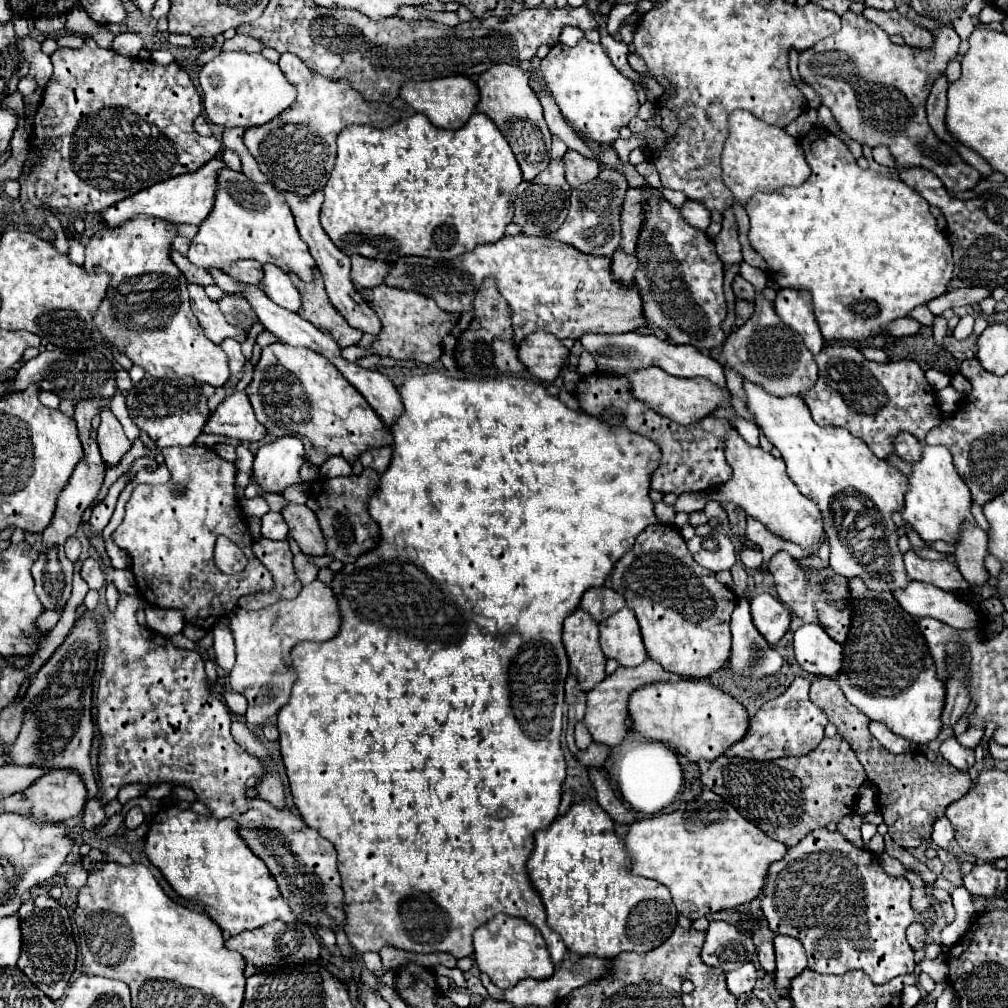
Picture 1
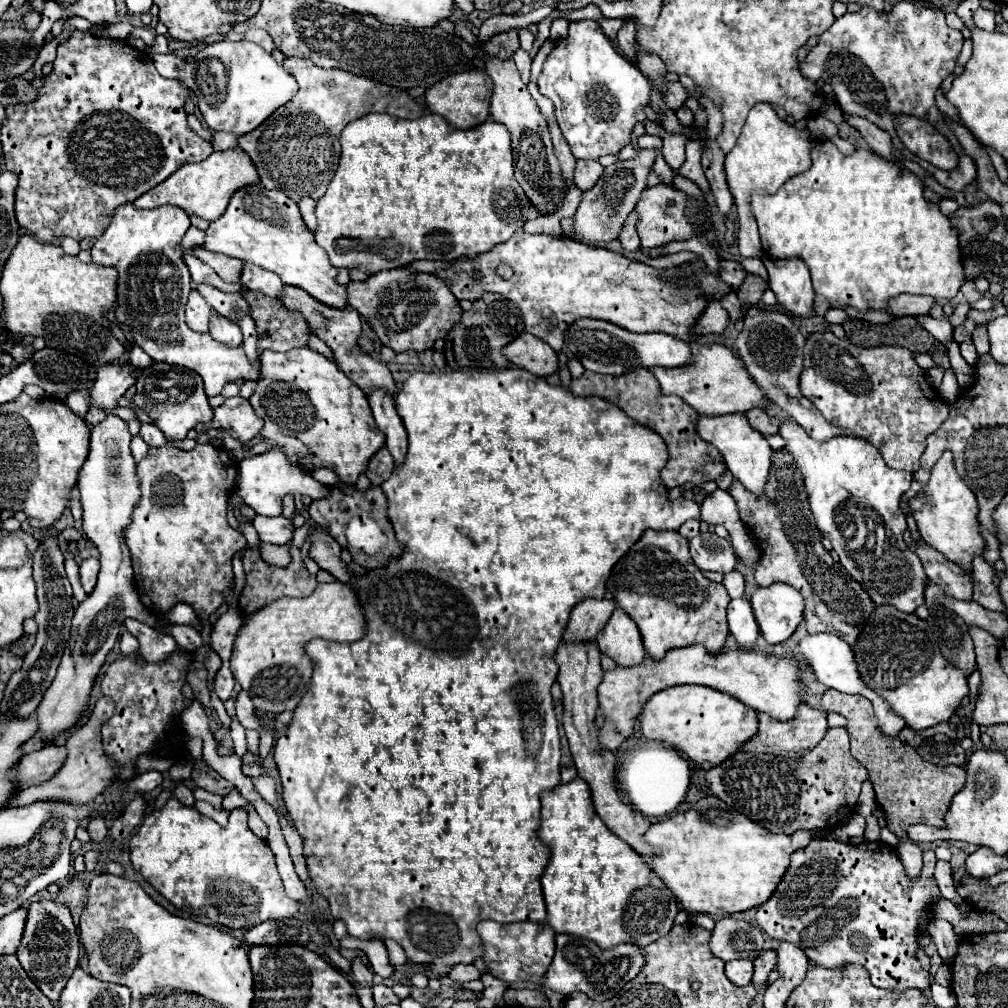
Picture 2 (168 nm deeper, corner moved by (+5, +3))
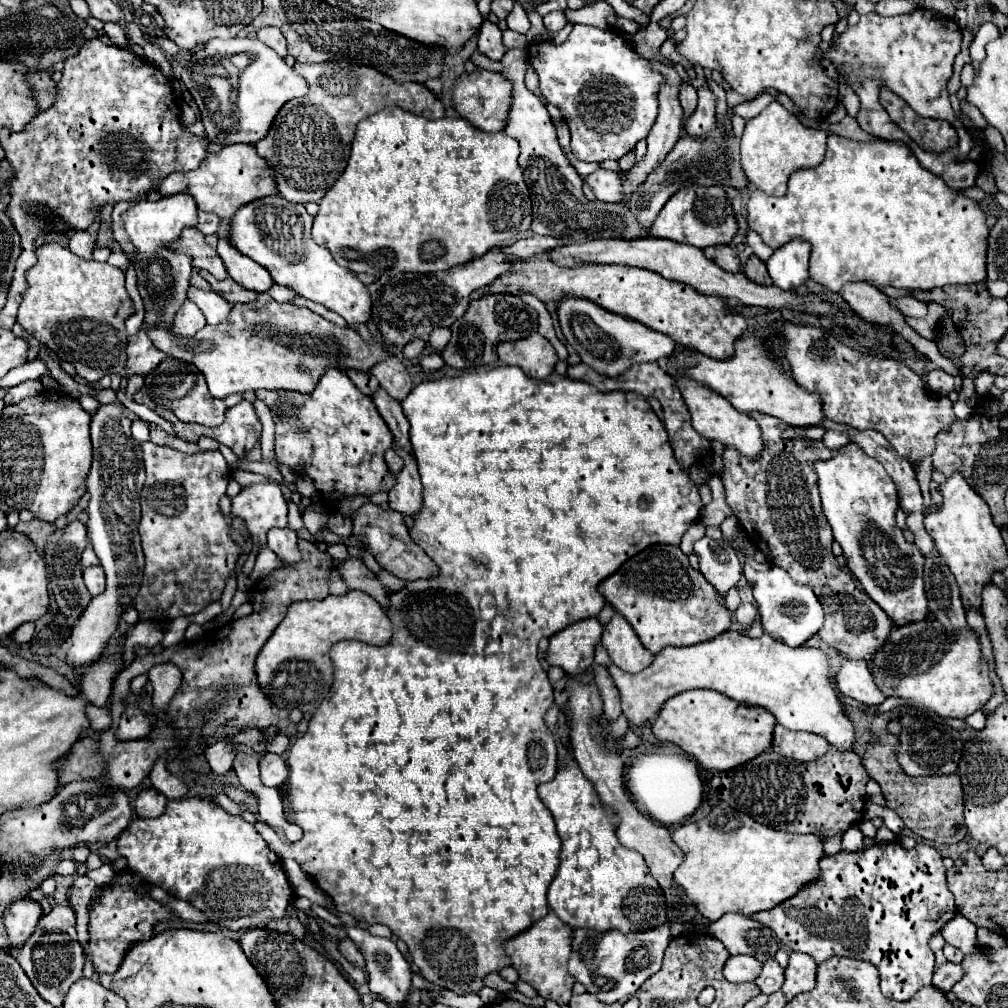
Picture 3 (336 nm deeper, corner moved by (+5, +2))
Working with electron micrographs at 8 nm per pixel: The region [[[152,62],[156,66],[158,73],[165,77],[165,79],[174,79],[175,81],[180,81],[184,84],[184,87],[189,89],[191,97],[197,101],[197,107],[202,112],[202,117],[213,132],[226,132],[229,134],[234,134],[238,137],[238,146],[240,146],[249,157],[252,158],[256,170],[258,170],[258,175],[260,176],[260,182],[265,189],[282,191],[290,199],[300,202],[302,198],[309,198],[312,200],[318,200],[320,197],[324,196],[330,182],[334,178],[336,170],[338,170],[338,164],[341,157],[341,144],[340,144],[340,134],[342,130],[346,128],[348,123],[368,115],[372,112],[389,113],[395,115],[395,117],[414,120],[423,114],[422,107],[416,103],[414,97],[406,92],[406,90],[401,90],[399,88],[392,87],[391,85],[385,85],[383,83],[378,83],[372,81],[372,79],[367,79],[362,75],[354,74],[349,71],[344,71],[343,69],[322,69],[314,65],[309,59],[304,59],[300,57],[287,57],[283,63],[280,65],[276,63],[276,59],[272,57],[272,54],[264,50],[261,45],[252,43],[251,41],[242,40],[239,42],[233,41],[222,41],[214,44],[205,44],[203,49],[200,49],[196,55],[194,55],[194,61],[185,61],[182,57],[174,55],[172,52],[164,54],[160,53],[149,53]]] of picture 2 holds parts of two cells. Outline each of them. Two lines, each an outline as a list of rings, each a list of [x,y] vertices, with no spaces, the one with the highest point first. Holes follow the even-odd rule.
[[[225,40],[212,45],[205,44],[205,47],[194,55],[194,61],[185,61],[172,52],[165,53],[165,55],[151,52],[149,56],[162,77],[180,81],[185,88],[189,89],[191,97],[197,101],[197,107],[202,112],[208,128],[213,132],[234,134],[238,138],[255,131],[270,115],[274,114],[278,107],[285,105],[296,96],[299,90],[298,82],[293,75],[290,75],[283,65],[276,63],[276,59],[270,52],[251,41]]]
[[[287,57],[284,69],[298,82],[299,90],[285,105],[278,107],[255,131],[238,138],[240,146],[252,158],[260,182],[265,189],[282,191],[290,199],[300,202],[302,198],[318,200],[324,196],[334,178],[341,157],[340,134],[348,123],[372,112],[389,113],[395,117],[414,120],[423,114],[422,107],[414,97],[399,88],[367,79],[343,69],[322,69],[309,59]]]

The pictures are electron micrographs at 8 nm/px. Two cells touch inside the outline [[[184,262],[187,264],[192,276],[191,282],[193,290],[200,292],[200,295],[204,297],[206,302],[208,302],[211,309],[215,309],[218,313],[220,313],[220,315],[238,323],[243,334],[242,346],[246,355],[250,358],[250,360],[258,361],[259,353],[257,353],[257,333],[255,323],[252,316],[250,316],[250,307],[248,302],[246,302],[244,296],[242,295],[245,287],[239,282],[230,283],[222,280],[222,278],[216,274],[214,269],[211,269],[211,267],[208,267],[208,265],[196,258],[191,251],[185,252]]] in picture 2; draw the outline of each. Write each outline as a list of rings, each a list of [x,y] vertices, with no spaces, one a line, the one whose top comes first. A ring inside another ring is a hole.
[[[191,251],[185,252],[184,262],[187,264],[187,267],[190,270],[192,285],[212,285],[212,288],[216,288],[226,293],[239,293],[245,290],[242,283],[230,283],[222,280],[222,278],[216,274],[214,269],[211,269],[211,267],[208,267],[208,265],[196,258]]]
[[[193,284],[193,290],[200,292],[211,309],[215,309],[220,315],[238,323],[243,334],[242,346],[246,355],[250,360],[258,361],[255,323],[250,316],[250,307],[242,292],[226,293],[207,284]]]

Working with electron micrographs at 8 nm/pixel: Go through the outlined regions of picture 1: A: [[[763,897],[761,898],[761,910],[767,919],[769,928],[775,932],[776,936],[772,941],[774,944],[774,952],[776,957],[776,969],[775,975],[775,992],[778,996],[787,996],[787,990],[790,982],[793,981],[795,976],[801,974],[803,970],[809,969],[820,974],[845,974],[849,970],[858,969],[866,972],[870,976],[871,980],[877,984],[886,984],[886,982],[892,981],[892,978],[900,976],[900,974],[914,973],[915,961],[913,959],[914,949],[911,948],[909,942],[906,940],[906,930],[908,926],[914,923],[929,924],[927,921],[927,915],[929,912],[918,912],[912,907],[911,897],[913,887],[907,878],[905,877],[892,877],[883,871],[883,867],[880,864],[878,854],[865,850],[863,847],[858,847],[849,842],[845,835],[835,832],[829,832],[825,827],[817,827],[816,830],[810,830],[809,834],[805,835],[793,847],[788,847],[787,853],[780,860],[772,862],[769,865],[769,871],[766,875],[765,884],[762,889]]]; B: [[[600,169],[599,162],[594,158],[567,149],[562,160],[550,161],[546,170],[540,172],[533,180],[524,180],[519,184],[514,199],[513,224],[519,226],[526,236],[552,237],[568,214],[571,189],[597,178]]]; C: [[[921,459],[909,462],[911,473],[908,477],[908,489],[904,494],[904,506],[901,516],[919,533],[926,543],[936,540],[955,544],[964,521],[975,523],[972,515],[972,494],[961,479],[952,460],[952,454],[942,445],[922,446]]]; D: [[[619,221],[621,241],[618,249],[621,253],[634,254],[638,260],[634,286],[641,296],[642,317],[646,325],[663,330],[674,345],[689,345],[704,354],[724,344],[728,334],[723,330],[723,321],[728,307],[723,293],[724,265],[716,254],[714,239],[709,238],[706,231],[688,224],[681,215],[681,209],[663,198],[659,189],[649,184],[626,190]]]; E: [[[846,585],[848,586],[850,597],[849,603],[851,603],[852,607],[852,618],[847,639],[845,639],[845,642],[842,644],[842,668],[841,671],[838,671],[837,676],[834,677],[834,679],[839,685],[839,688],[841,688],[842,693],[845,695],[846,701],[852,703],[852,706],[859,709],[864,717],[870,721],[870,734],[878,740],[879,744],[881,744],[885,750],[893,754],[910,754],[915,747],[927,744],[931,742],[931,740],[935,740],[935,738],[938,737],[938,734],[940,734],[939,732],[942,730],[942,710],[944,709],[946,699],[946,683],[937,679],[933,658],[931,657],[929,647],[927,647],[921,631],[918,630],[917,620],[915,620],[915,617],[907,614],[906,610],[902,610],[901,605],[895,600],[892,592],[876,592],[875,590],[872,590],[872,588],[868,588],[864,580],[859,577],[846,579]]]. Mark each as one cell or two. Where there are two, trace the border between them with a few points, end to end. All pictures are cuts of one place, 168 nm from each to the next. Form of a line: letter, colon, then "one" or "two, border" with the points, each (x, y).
A: two, border (776, 935), (782, 933), (794, 936), (800, 942), (805, 953), (806, 968)
B: two, border (562, 160), (564, 178), (572, 187)
C: one
D: two, border (637, 189), (642, 197), (640, 203), (641, 225), (637, 230), (634, 253)
E: two, border (870, 722), (879, 721), (915, 746)

